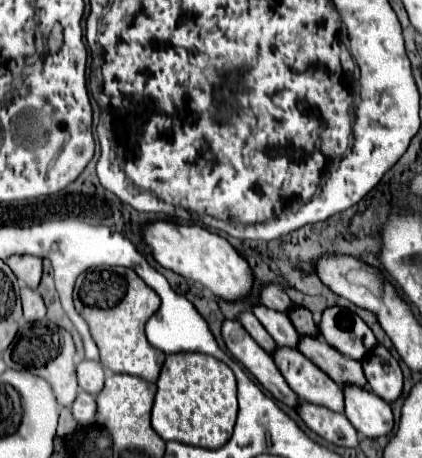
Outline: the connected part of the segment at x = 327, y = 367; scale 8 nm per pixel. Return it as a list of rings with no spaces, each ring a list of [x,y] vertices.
[[[301,336],[301,342],[297,342],[297,350],[303,356],[307,356],[315,366],[319,366],[327,376],[331,376],[339,386],[345,386],[345,384],[365,386],[367,384],[361,370],[361,362],[341,356],[325,340],[321,342],[319,336]]]

